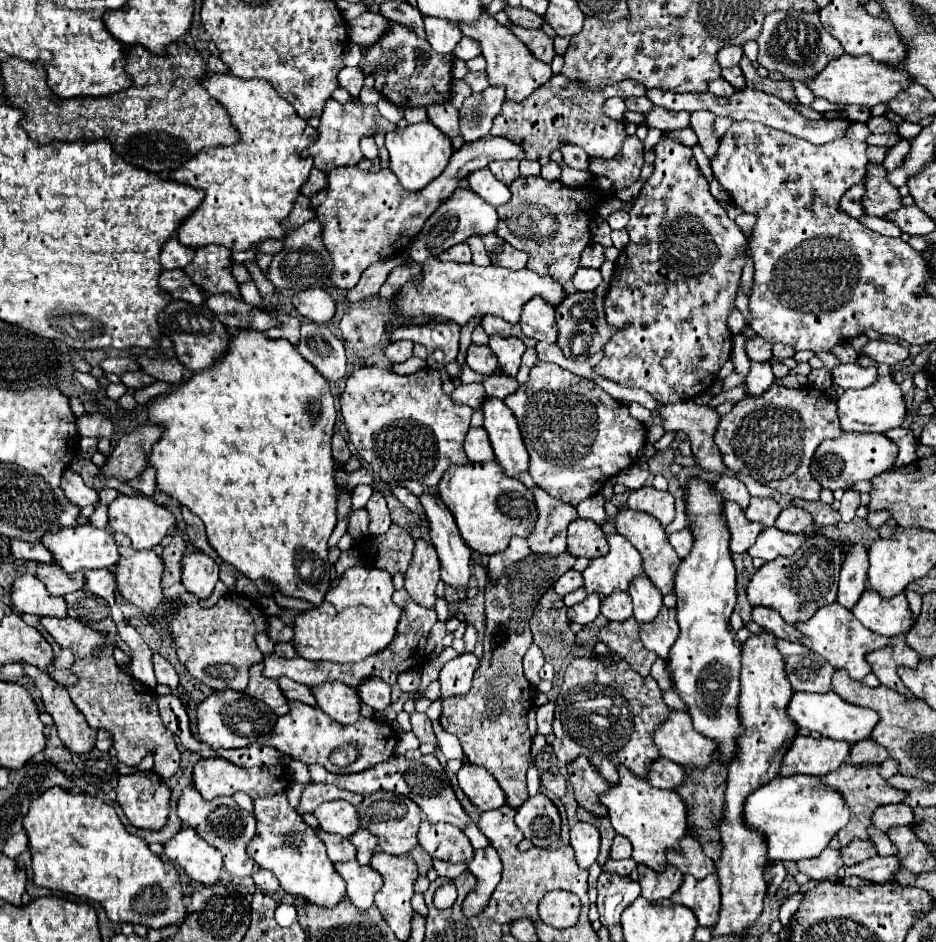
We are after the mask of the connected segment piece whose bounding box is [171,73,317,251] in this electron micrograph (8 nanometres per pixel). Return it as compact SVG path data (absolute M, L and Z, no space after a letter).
M211 73L203 81L205 89L211 97L215 97L221 105L227 107L233 125L241 133L241 141L237 145L229 147L213 147L199 151L191 161L187 161L183 167L179 167L171 177L179 183L193 185L205 189L205 199L199 205L193 215L187 217L187 221L177 229L177 239L187 247L203 247L203 245L223 245L231 251L249 251L251 247L259 245L265 239L281 239L285 237L287 229L283 221L289 217L295 199L301 195L303 183L307 183L309 173L313 169L313 159L301 157L303 147L309 147L317 141L317 131L297 115L293 105L285 99L281 99L269 83L263 79L245 81L229 73Z

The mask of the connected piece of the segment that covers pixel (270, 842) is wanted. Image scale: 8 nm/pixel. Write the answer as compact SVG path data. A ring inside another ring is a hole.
M285 793L255 799L255 819L257 835L249 843L247 853L259 867L269 869L279 879L285 893L323 909L335 907L347 895L345 881L335 871L335 865L329 861L317 829L307 825L303 817L289 807Z

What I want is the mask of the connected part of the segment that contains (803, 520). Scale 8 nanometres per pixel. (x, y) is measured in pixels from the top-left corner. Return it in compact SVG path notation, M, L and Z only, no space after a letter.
M787 507L775 521L775 527L787 533L809 533L815 531L813 515L801 507Z

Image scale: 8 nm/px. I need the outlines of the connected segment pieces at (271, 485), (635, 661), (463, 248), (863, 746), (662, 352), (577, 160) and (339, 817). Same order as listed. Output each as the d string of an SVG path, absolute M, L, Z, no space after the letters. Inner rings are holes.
M245 329L231 339L229 351L221 361L217 361L209 369L195 373L187 383L179 385L169 395L157 397L149 407L149 421L161 423L165 427L163 437L153 445L153 451L149 455L149 465L157 469L159 491L163 491L169 497L175 497L181 505L189 507L205 523L207 539L211 547L217 551L217 555L225 563L231 563L239 573L243 573L251 581L265 579L273 583L285 597L297 597L313 605L321 605L327 591L331 589L331 573L329 573L331 565L327 561L327 551L329 551L327 541L333 527L337 525L337 485L335 485L335 461L331 457L335 405L333 405L333 395L329 391L329 383L319 375L319 371L313 369L313 365L309 365L287 339L267 339L259 331Z
M631 617L623 623L607 623L599 631L599 641L609 645L617 655L621 655L633 671L647 677L651 671L651 665L655 663L657 655L653 651L647 651L645 645L639 639L639 623Z
M461 243L461 245L455 245L449 251L441 253L437 259L455 261L455 263L471 263L471 249L469 249L467 243Z
M865 739L865 741L851 745L851 753L849 753L849 761L853 765L883 763L887 757L889 757L889 753L885 751L885 747L881 747L879 743L873 743L871 739Z
M661 139L655 145L655 155L655 171L631 207L631 221L627 227L629 243L615 261L613 279L605 295L607 321L619 327L619 331L605 343L605 355L599 365L595 365L595 373L625 387L641 387L649 391L655 401L665 405L689 401L705 393L731 355L733 339L727 317L735 307L741 283L741 271L747 259L747 237L711 195L709 183L691 147Z
M565 143L561 147L561 155L563 155L563 161L573 167L573 169L587 169L587 155L581 147L573 147L573 143Z
M331 801L321 803L313 815L319 819L319 829L337 833L341 837L351 837L359 829L357 807L347 801Z

